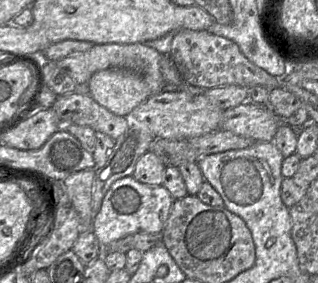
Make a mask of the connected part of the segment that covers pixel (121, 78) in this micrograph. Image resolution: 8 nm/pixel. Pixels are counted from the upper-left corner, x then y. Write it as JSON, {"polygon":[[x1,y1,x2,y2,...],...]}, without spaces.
{"polygon":[[124,68,97,71,88,85,89,94,98,104,124,117,128,117,134,108,151,96,143,76]]}

